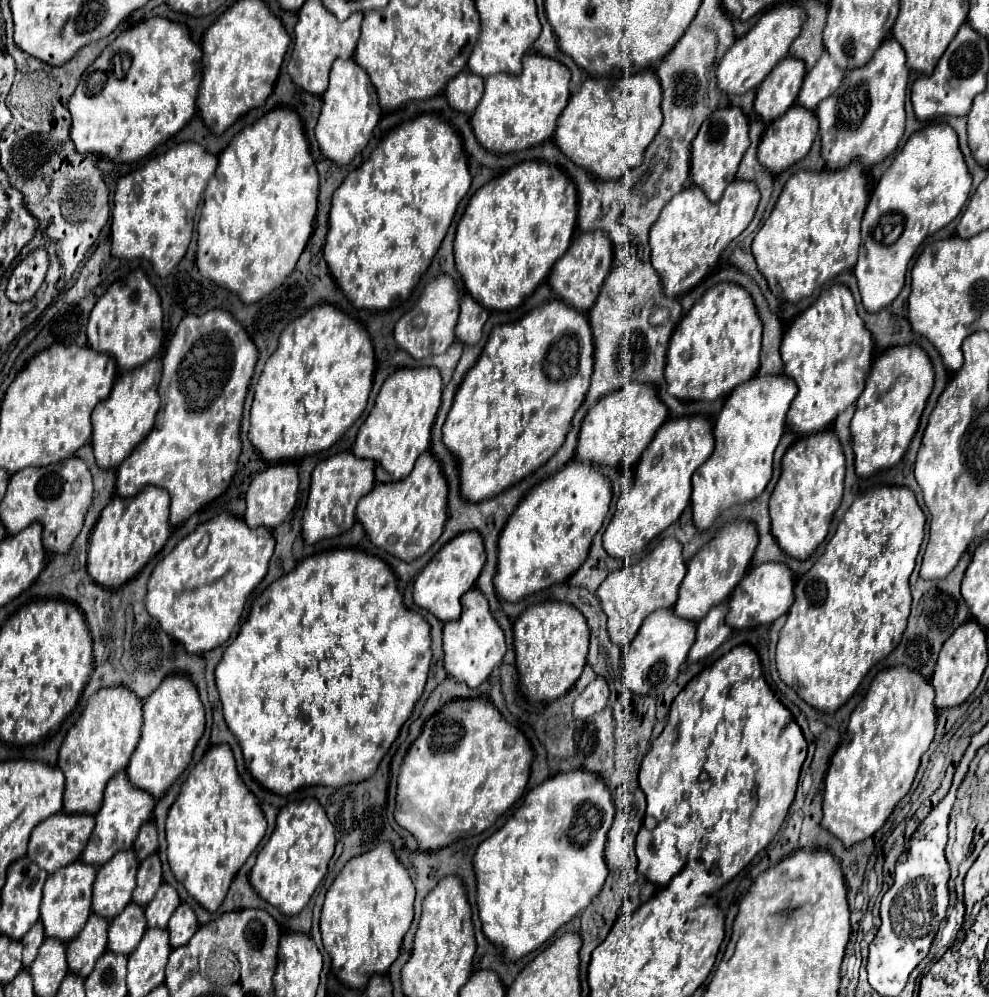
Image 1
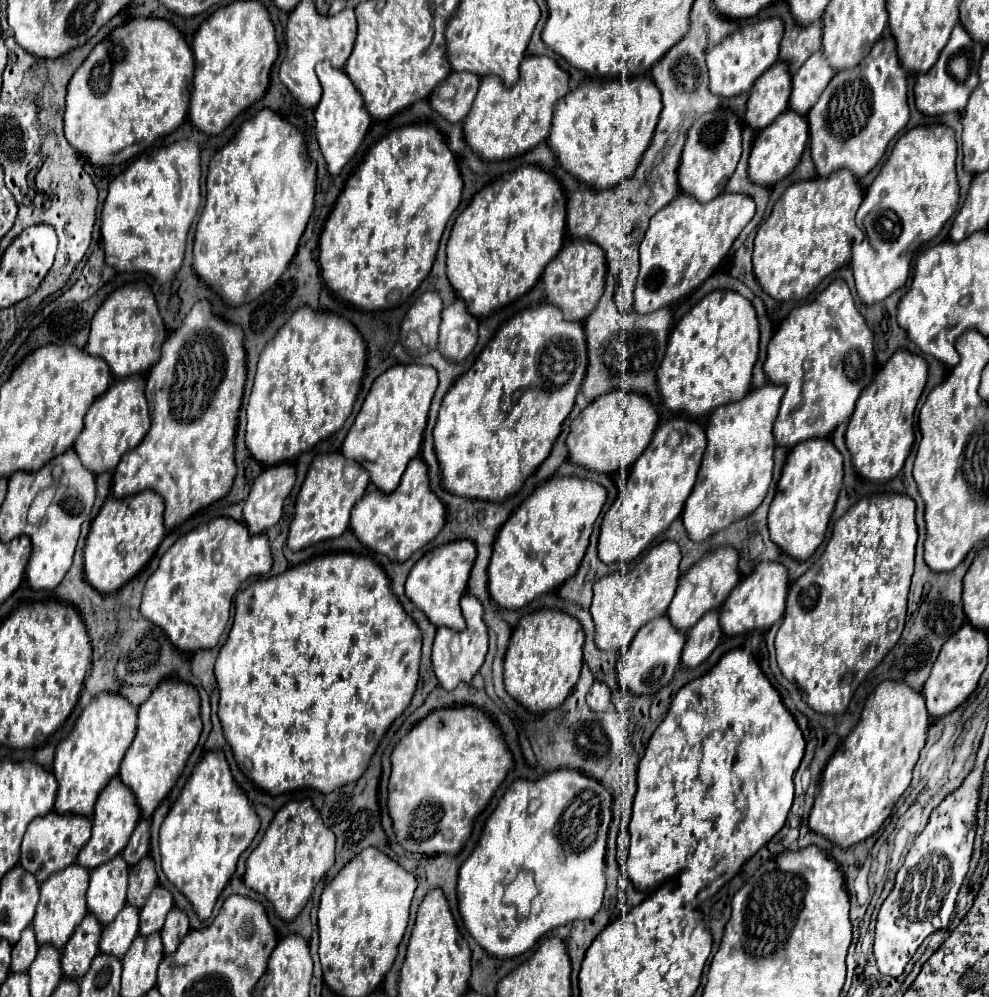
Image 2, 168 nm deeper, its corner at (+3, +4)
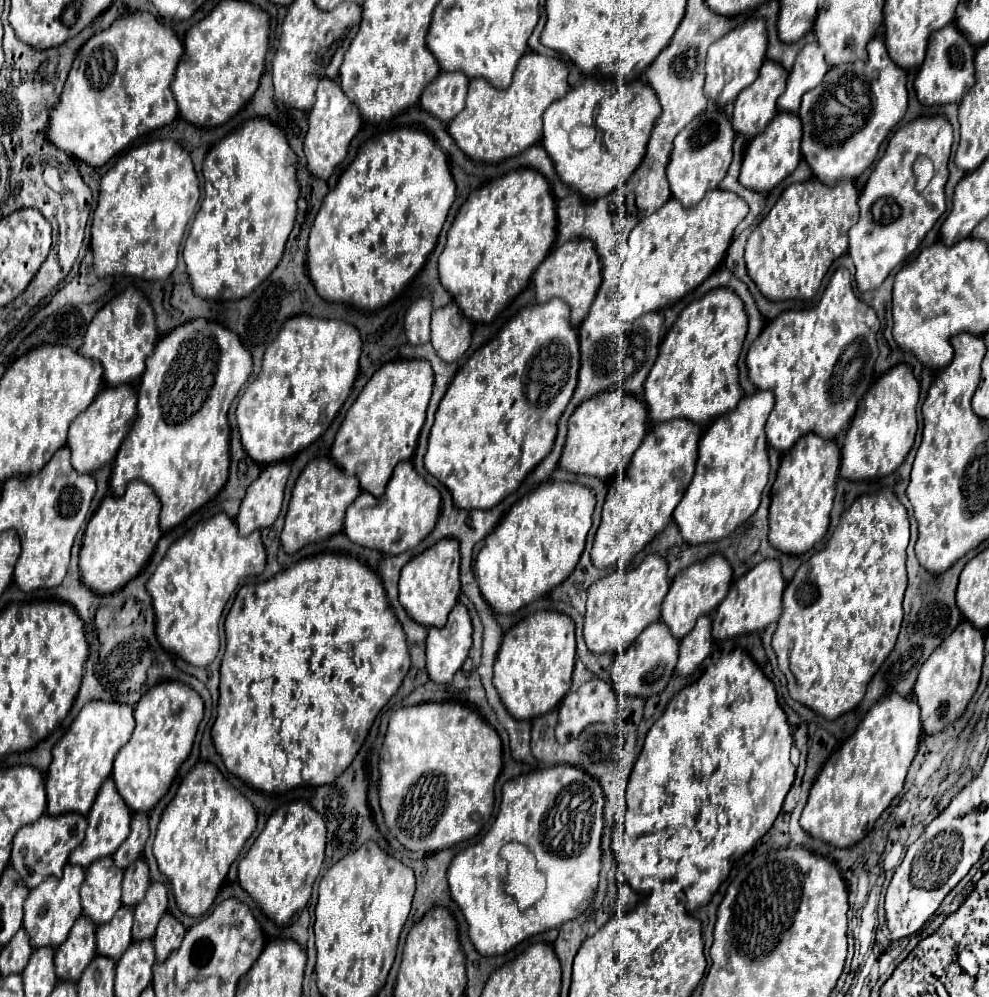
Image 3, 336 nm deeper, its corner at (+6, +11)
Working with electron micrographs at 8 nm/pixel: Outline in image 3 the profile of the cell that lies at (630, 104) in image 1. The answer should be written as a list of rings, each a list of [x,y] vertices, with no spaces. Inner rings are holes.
[[[585,79],[583,83],[569,89],[565,97],[553,101],[543,115],[543,147],[547,155],[553,159],[557,175],[561,181],[583,197],[603,197],[623,185],[631,173],[641,163],[647,141],[659,119],[659,101],[653,89],[643,81],[599,81],[599,79]]]

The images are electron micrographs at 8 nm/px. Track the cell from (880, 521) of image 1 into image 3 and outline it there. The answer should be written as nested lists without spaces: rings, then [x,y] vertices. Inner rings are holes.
[[[885,487],[873,495],[861,495],[843,515],[841,515],[841,521],[837,525],[837,529],[833,531],[833,535],[829,537],[827,545],[823,551],[815,553],[805,565],[801,565],[793,577],[793,581],[787,583],[785,587],[785,593],[783,593],[783,613],[777,621],[777,629],[773,633],[773,651],[777,655],[777,661],[779,661],[779,669],[783,671],[783,675],[787,677],[789,681],[789,693],[795,701],[807,705],[809,709],[821,713],[823,717],[827,719],[835,719],[843,713],[847,713],[849,709],[853,709],[865,695],[865,689],[867,689],[867,683],[869,679],[875,675],[875,671],[881,667],[881,663],[885,661],[885,657],[891,653],[895,641],[897,641],[897,635],[899,635],[899,629],[901,629],[901,619],[903,619],[903,593],[905,593],[905,587],[907,587],[907,575],[905,575],[905,549],[909,545],[909,519],[907,519],[907,509],[899,503],[897,495],[893,493],[891,487]]]

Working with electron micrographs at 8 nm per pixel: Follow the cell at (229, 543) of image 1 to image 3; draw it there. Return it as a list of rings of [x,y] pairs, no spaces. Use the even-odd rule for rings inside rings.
[[[217,513],[179,537],[147,581],[157,619],[155,631],[163,649],[177,653],[191,665],[209,665],[219,653],[219,619],[231,593],[243,577],[259,575],[263,569],[265,547],[261,533],[241,537],[227,513]]]

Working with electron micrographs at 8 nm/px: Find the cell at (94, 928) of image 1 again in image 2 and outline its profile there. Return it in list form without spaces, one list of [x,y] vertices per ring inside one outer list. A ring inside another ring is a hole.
[[[88,914],[62,950],[62,972],[66,978],[80,980],[88,972],[94,956],[100,952],[98,950],[100,934],[102,934],[100,922],[96,920],[96,916]]]

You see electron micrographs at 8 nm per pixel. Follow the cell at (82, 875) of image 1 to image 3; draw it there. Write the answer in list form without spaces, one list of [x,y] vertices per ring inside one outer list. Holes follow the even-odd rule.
[[[67,863],[61,877],[47,877],[37,889],[29,893],[29,899],[25,901],[25,919],[23,927],[29,933],[33,949],[37,947],[59,947],[65,937],[69,937],[69,929],[73,929],[73,923],[83,913],[81,901],[79,901],[79,889],[85,881],[85,869],[79,865]]]

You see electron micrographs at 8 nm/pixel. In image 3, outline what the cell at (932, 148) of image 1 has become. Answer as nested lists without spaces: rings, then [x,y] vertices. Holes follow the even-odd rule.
[[[917,117],[895,131],[875,171],[871,173],[861,197],[861,219],[849,231],[849,255],[855,263],[855,281],[861,293],[875,291],[887,275],[921,245],[923,237],[931,231],[935,221],[945,213],[945,183],[949,179],[949,155],[953,145],[953,129],[947,117]],[[917,157],[933,161],[935,175],[923,191],[915,189],[913,165]]]

